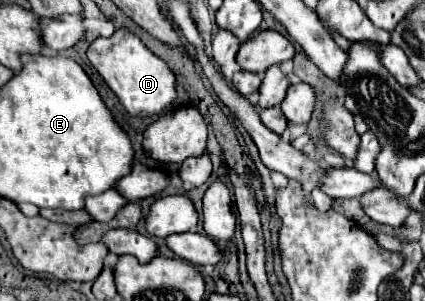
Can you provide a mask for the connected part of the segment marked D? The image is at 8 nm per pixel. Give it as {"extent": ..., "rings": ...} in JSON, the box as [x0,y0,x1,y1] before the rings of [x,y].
{"extent":[87,28,175,116],"rings":[[[129,28],[115,30],[109,38],[97,38],[87,48],[87,58],[95,66],[95,70],[103,76],[103,80],[109,84],[109,88],[117,94],[125,110],[133,116],[139,116],[141,112],[161,114],[165,108],[169,108],[175,100],[175,74],[169,70],[167,62],[157,58],[141,40],[137,34],[133,34]]]}

